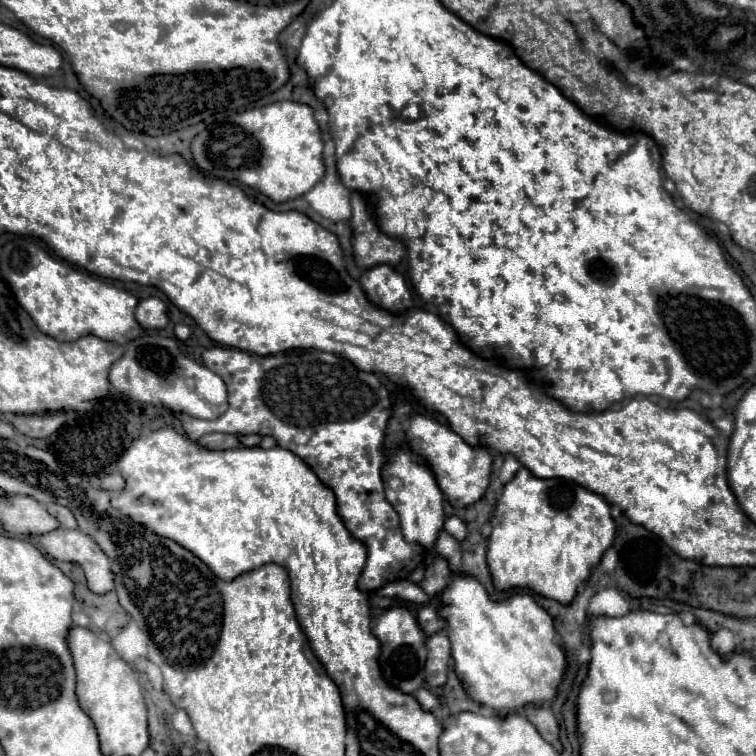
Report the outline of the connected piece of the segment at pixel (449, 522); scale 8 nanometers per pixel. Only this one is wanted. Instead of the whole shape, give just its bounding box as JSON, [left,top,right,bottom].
[444,516,467,542]

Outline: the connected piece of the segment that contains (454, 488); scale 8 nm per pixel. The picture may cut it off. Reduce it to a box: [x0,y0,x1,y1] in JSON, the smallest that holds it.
[407,414,493,508]

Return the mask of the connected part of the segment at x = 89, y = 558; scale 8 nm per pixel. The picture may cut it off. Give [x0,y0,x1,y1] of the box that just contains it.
[41,528,115,594]

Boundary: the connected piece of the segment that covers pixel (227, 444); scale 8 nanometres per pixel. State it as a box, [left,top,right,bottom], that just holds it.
[199,434,239,450]

